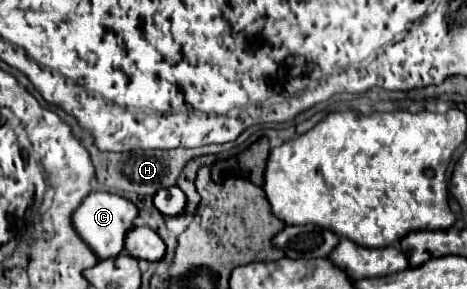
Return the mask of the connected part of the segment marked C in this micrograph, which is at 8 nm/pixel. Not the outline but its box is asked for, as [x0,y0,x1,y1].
[72,192,138,260]

